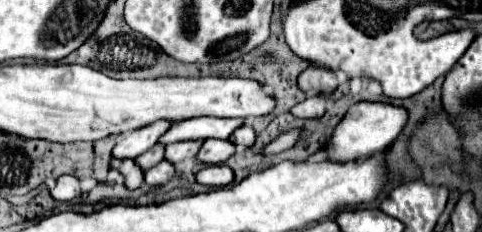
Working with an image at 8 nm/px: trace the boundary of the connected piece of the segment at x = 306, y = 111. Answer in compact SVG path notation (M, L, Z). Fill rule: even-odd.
M322 93L312 95L312 97L306 97L302 103L298 103L298 105L292 107L292 115L302 117L302 119L322 117L322 113L326 111L326 109L324 109L324 103L326 103L326 97L324 97Z

